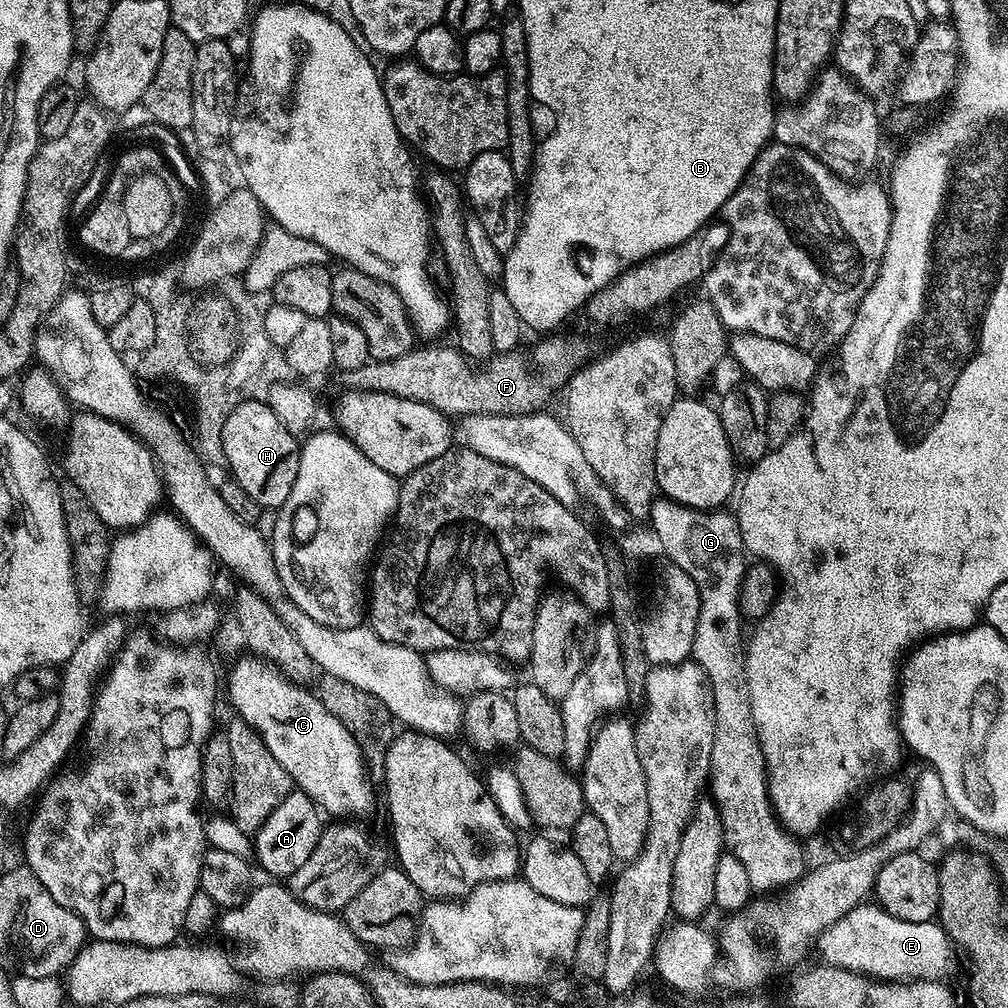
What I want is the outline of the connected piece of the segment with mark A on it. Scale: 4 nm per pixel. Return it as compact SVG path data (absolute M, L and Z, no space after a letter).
M293 790L282 799L261 828L254 833L255 863L260 863L272 878L279 877L276 876L279 872L290 874L298 870L298 866L302 866L302 862L306 862L306 858L310 858L310 854L314 854L318 846L318 838L322 831L320 816L322 817L321 809L317 808L316 803L305 792Z

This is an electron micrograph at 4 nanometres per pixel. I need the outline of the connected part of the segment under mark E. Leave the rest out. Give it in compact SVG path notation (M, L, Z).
M872 902L859 904L854 910L847 912L838 922L821 934L818 949L824 957L823 963L850 971L864 973L871 978L883 981L936 980L947 981L948 975L956 968L957 945L952 943L944 927L939 922L902 922L889 912Z

